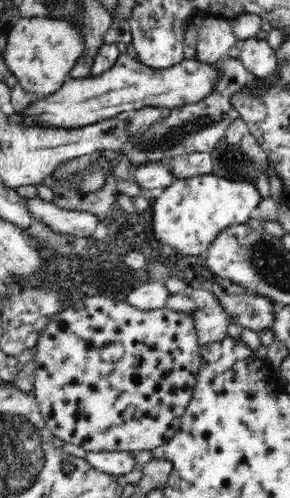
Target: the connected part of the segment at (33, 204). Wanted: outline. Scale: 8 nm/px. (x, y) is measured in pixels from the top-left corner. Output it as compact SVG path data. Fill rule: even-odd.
M40 197L28 199L26 204L32 215L36 216L38 220L54 228L57 232L64 232L64 234L87 238L92 235L94 227L99 222L92 213L62 209Z

